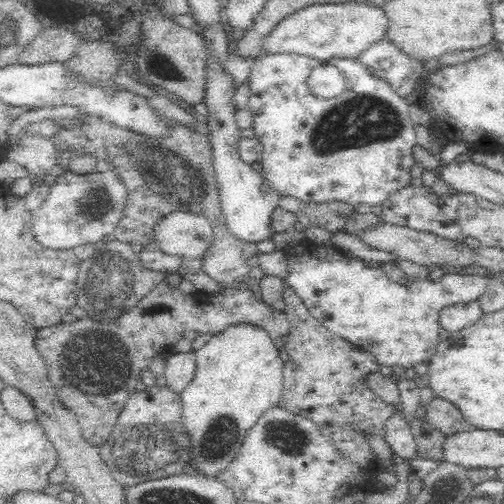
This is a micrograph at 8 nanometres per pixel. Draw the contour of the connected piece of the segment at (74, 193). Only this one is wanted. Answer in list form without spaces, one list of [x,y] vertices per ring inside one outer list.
[[[66,170],[57,177],[41,204],[42,206],[33,213],[32,232],[34,232],[33,236],[36,236],[35,240],[52,250],[68,250],[76,245],[104,241],[113,234],[124,212],[126,189],[122,181],[116,177],[116,173],[112,171],[95,172],[94,170],[87,174],[79,174]]]

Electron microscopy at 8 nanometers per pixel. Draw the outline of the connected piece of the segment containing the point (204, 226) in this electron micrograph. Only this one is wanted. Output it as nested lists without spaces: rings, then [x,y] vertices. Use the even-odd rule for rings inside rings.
[[[178,210],[168,213],[156,226],[155,241],[166,254],[197,259],[203,257],[214,242],[214,233],[205,216]]]

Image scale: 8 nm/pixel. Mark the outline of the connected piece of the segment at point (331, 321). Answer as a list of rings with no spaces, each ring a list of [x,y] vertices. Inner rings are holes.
[[[317,245],[312,251],[306,249],[287,251],[288,276],[287,285],[296,292],[308,307],[314,318],[322,321],[332,334],[341,336],[354,346],[362,346],[366,352],[372,353],[379,364],[392,367],[401,366],[404,370],[412,368],[418,362],[429,361],[439,345],[440,311],[447,306],[468,303],[476,300],[486,290],[486,278],[476,274],[444,273],[442,278],[432,282],[427,276],[419,280],[392,280],[382,270],[368,267],[368,264],[356,257],[346,257],[332,245]]]

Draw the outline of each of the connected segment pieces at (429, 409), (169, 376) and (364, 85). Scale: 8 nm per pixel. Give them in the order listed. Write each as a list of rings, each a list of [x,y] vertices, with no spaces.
[[[436,396],[426,405],[424,419],[434,429],[442,431],[446,436],[472,428],[464,419],[464,415],[456,408],[456,405]]]
[[[195,351],[174,352],[165,359],[165,363],[163,376],[167,386],[181,393],[195,376],[197,370]]]
[[[262,52],[262,54],[254,57],[254,64],[252,64],[250,75],[248,75],[249,77],[246,81],[248,82],[248,88],[250,88],[250,98],[248,98],[247,108],[253,117],[255,138],[260,141],[263,147],[261,158],[259,159],[260,164],[262,164],[262,170],[259,173],[281,196],[296,196],[302,203],[314,202],[322,204],[322,202],[330,200],[339,200],[340,202],[348,202],[348,204],[355,207],[359,204],[369,204],[371,207],[381,205],[392,193],[410,186],[410,180],[412,180],[410,170],[415,165],[412,148],[416,146],[416,132],[414,130],[415,124],[409,116],[408,104],[404,98],[401,98],[392,91],[392,87],[386,83],[386,80],[374,78],[368,72],[368,68],[364,67],[358,59],[330,58],[328,62],[340,69],[340,72],[345,76],[346,86],[340,96],[326,101],[318,100],[316,96],[313,96],[307,84],[307,78],[311,70],[322,64],[316,58],[304,54],[292,54],[291,52],[274,52],[274,54]]]

